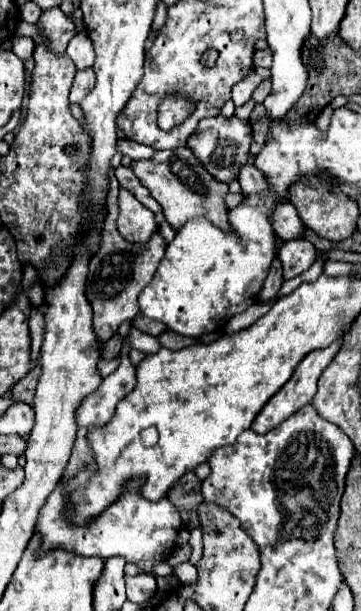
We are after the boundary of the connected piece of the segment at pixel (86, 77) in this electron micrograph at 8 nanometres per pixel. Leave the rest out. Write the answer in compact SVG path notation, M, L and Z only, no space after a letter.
M93 68L77 72L73 88L71 88L71 94L69 94L69 102L71 104L81 104L81 100L91 92L93 86L95 86L95 72L93 72Z

